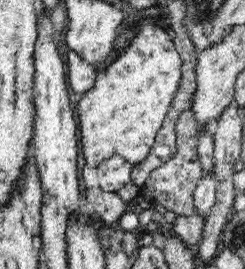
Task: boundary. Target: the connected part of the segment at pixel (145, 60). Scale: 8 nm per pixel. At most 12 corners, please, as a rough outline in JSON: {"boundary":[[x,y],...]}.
{"boundary":[[141,19],[77,104],[86,166],[148,157],[180,87],[174,40]]}

